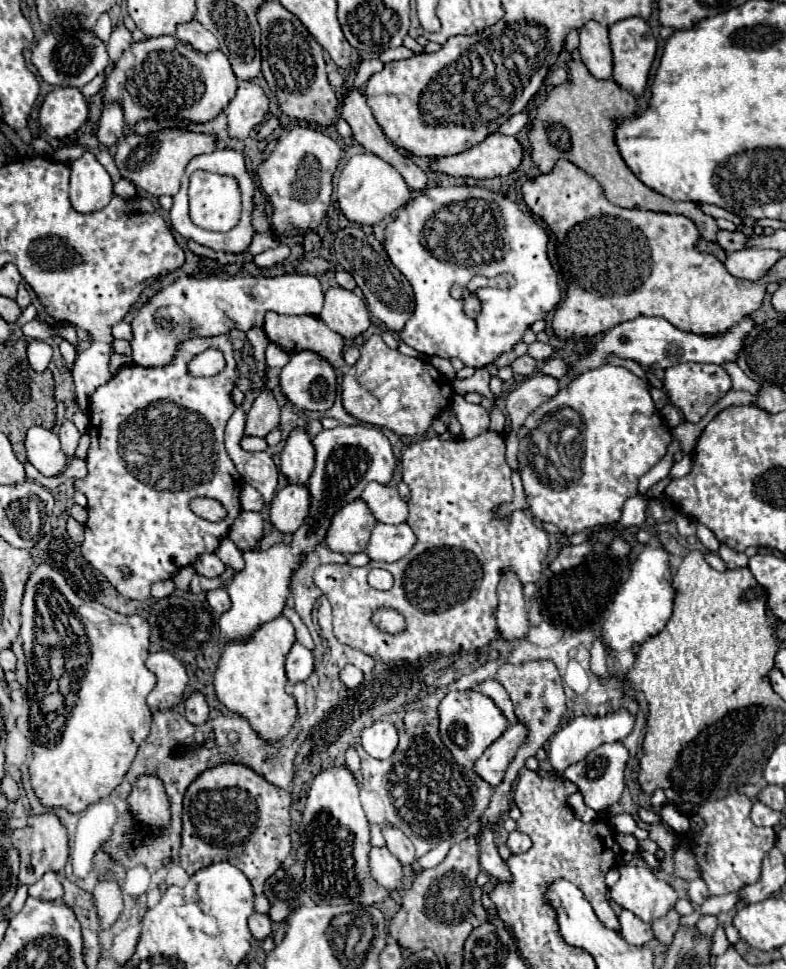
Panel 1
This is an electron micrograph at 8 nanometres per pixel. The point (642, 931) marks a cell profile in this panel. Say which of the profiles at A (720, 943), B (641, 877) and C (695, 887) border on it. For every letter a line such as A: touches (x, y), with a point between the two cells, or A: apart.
A: apart
B: touches (637, 915)
C: apart

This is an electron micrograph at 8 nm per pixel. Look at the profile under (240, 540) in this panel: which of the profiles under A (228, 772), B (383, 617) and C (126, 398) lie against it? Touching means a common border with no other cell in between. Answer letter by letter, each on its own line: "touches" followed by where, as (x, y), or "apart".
A: apart
B: apart
C: touches (232, 523)

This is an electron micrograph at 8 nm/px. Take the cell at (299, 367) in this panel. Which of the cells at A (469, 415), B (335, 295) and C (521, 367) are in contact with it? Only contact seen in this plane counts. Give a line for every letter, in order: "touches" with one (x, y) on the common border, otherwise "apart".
A: apart
B: apart
C: apart

